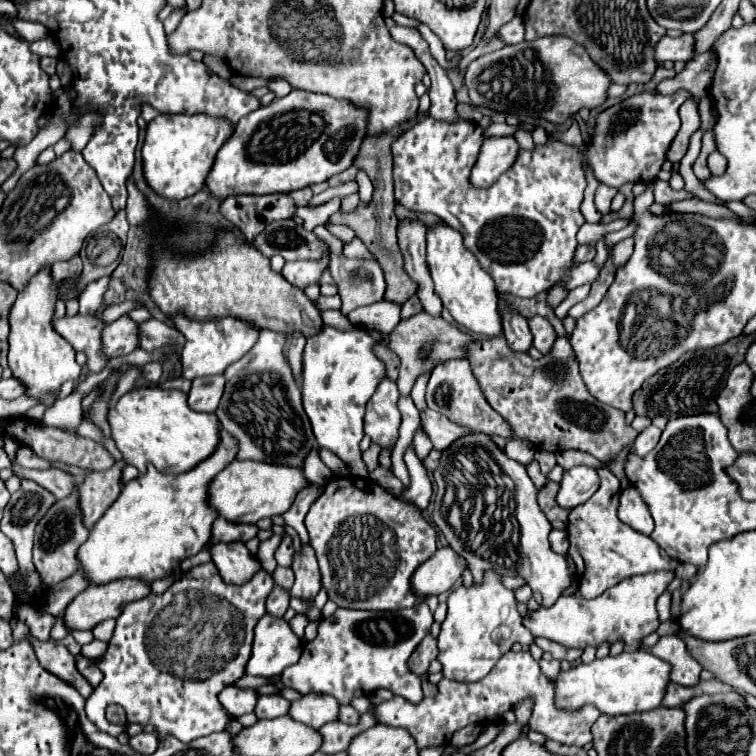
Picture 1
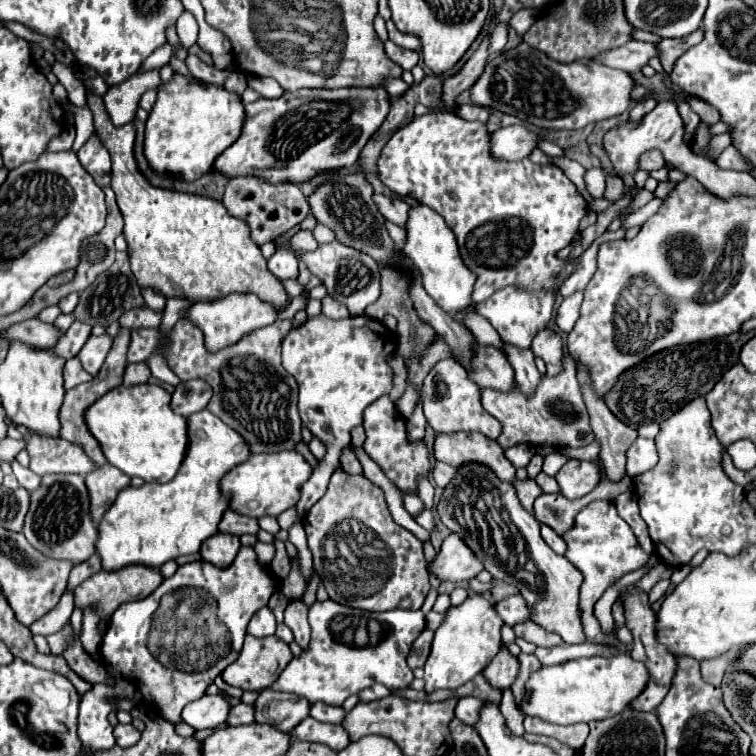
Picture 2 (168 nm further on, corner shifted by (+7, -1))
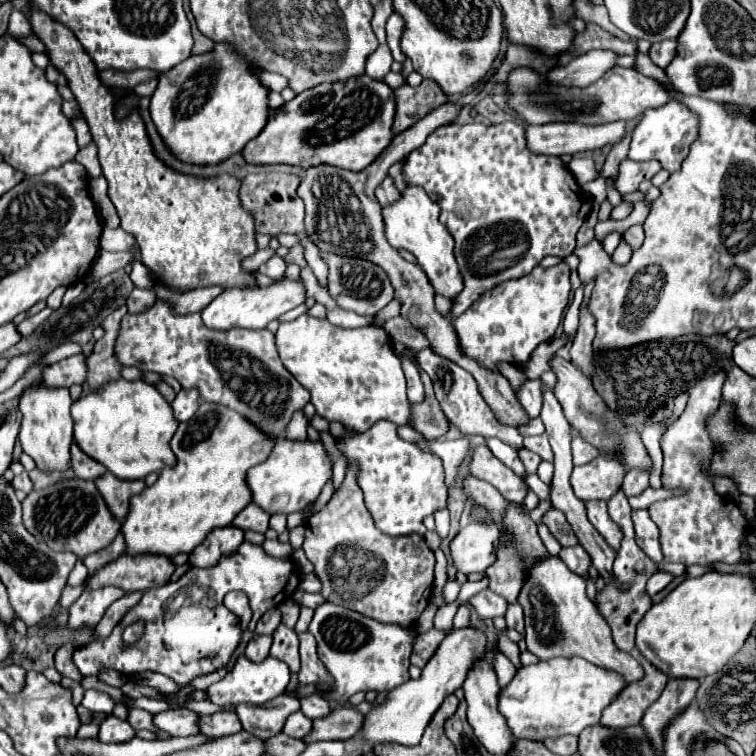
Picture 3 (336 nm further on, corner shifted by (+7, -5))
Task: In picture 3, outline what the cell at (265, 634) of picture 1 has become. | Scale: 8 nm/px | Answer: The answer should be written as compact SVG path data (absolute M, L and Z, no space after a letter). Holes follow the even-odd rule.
M239 656L233 670L221 682L217 682L209 688L211 702L215 702L215 704L241 704L241 702L265 704L285 692L285 688L289 684L289 676L291 676L289 666L283 660L267 656L263 662L253 662L247 656Z

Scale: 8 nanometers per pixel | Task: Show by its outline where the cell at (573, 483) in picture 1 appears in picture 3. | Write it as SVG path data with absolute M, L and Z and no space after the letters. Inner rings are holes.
M597 456L589 464L575 466L571 474L571 486L579 500L609 500L613 492L621 486L621 480L625 476L625 468L607 458Z

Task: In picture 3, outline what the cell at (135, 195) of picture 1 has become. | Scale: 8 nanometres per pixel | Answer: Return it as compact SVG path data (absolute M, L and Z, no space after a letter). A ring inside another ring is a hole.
M33 12L31 26L37 38L47 46L49 60L69 80L69 88L91 128L99 146L99 162L109 182L109 198L121 218L121 228L137 240L139 258L157 274L159 284L175 290L195 290L207 286L255 288L257 280L241 268L241 262L257 252L253 216L237 202L239 180L231 174L217 178L195 178L169 170L153 154L145 124L137 112L125 120L113 118L117 98L97 78L97 68L81 50L69 28L53 24L49 16Z

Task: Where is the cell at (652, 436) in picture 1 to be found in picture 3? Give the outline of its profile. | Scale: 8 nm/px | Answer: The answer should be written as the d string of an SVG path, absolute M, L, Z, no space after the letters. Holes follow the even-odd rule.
M629 468L623 478L623 492L627 496L635 496L649 486L649 472L641 468Z

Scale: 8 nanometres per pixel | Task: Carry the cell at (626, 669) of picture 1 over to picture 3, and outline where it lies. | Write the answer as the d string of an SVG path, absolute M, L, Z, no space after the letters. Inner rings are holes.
M555 658L547 662L537 662L531 666L523 666L517 670L511 684L499 692L499 712L507 718L507 724L517 740L543 740L557 738L565 734L581 734L587 726L599 724L603 710L627 688L627 682L621 674L611 672L601 666L593 666L581 658Z

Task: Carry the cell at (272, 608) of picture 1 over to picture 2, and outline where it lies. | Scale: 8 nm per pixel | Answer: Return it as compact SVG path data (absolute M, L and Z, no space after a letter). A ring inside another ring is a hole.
M261 608L249 622L247 634L255 638L265 638L269 634L275 634L275 616L269 608Z

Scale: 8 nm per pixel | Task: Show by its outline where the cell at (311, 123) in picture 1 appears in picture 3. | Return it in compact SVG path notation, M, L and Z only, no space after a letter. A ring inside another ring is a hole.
M369 76L349 78L345 82L319 84L297 94L279 110L269 114L265 128L243 148L247 164L289 164L303 170L329 164L343 170L361 170L371 164L393 138L391 124L395 116L393 90Z

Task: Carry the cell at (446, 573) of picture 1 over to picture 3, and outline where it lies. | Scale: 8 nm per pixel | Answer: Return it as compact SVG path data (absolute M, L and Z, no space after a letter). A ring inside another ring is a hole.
M471 522L449 542L449 554L457 572L485 572L495 560L497 544L499 532L495 526L481 526Z

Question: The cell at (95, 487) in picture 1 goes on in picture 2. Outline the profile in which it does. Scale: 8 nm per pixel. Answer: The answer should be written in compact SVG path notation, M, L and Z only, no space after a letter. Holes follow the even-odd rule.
M105 464L97 468L97 472L87 474L85 482L91 496L91 516L93 516L93 522L99 524L103 520L103 514L117 498L117 494L131 484L131 478L125 476L119 468Z

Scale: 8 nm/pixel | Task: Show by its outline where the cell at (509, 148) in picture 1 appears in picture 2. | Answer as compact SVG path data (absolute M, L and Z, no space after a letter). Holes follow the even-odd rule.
M507 126L493 132L491 152L501 160L523 160L537 148L537 142L541 140L543 138L537 132L531 132L525 126Z

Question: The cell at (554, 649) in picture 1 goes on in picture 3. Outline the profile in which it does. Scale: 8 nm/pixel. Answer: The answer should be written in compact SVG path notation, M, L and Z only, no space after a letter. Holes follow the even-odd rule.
M515 602L509 604L509 612L505 614L507 620L507 628L515 628L523 638L525 638L525 622L523 622L523 608Z

